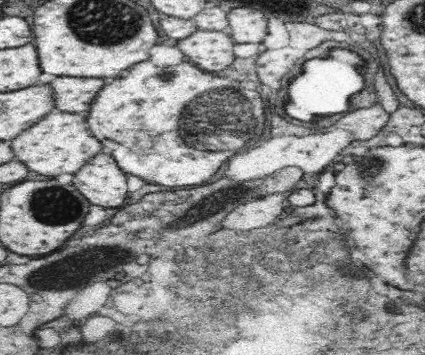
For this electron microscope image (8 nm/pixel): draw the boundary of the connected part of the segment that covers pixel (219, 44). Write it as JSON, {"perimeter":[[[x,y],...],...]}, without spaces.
{"perimeter":[[[198,29],[179,40],[176,46],[202,71],[219,73],[230,67],[234,60],[234,42],[228,31]]]}

